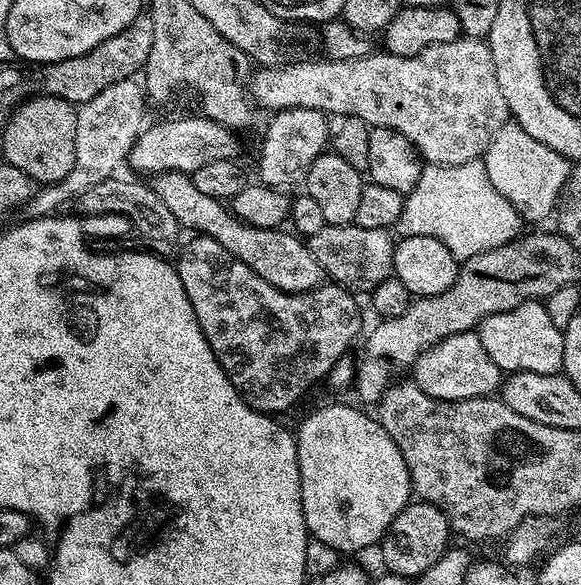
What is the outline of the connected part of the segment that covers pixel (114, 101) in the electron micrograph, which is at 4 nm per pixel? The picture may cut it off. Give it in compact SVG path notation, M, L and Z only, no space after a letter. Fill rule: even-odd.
M131 79L112 83L112 87L104 87L100 95L88 99L84 104L77 106L76 115L76 163L72 171L63 181L54 185L41 186L35 192L29 204L24 207L27 218L49 217L57 214L61 205L69 206L74 198L84 195L88 187L96 187L96 183L104 183L109 177L115 176L118 169L127 164L127 157L132 151L133 144L142 133L148 110L148 98L141 84Z

